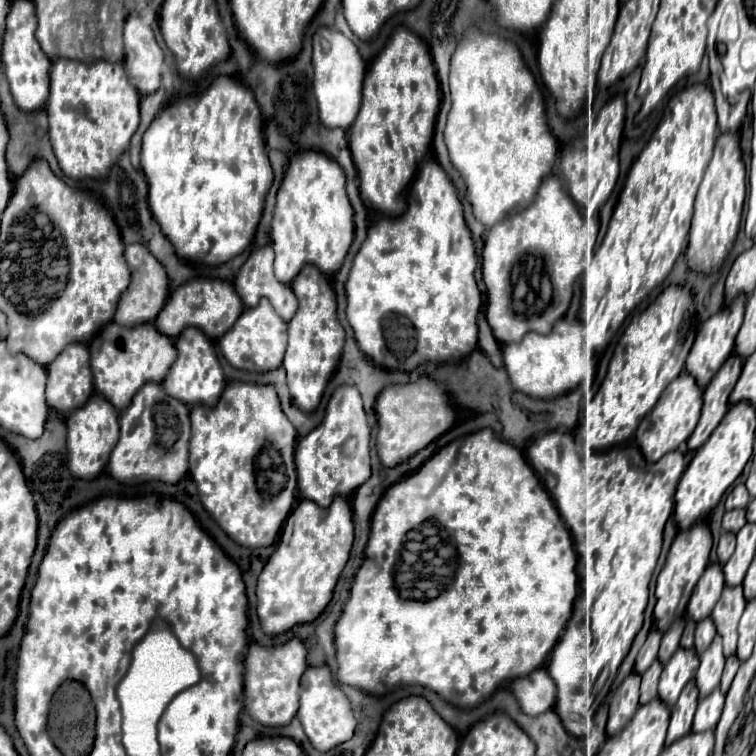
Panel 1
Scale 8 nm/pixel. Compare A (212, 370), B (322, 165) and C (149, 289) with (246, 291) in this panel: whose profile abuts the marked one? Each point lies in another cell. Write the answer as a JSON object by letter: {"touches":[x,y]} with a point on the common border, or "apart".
{"A":"apart","B":{"touches":[273,266]},"C":"apart"}

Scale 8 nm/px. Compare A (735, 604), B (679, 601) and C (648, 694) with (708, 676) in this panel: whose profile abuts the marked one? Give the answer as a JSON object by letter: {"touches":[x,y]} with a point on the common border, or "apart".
{"A":{"touches":[721,643]},"B":"apart","C":"apart"}

